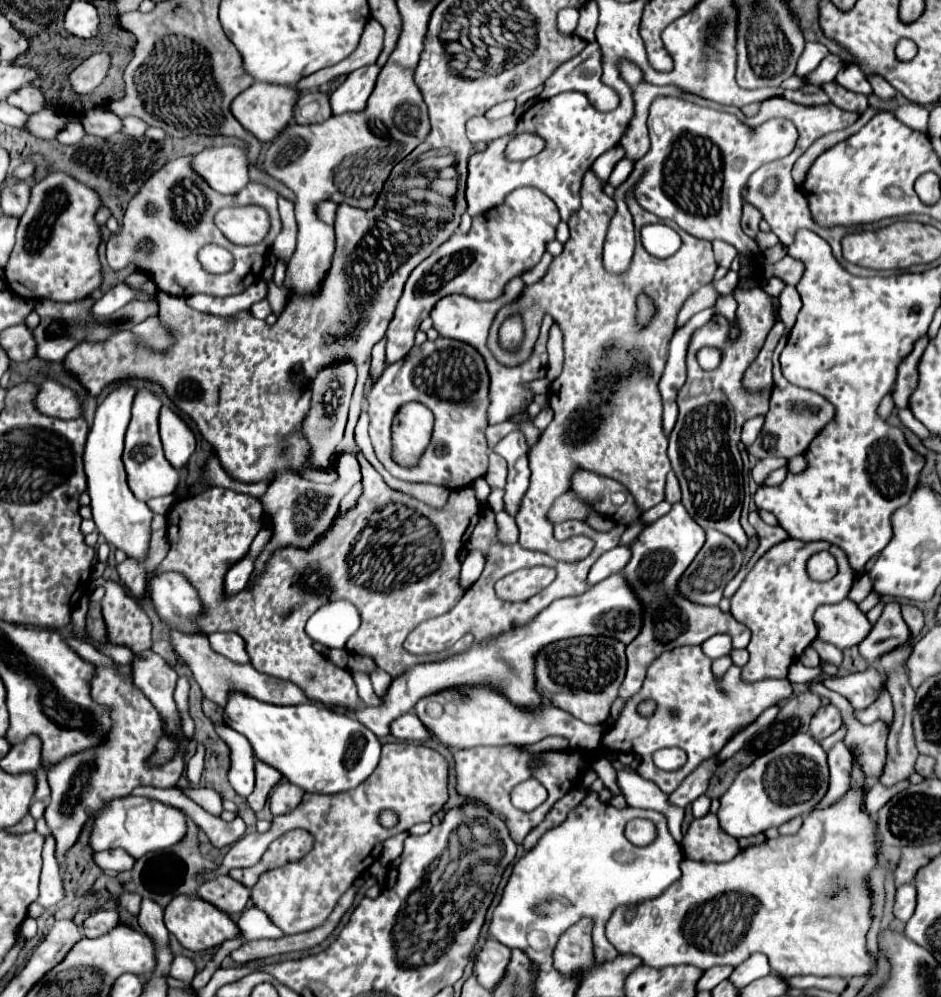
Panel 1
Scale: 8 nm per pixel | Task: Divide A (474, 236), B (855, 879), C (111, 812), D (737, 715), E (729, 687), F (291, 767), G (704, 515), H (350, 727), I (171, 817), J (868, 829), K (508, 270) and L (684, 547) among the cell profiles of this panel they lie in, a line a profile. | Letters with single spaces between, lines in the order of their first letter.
A K
B J
C I
D E
F H
G
L

